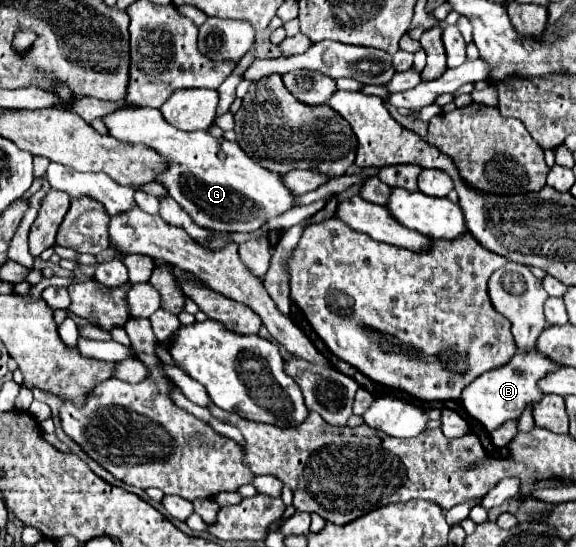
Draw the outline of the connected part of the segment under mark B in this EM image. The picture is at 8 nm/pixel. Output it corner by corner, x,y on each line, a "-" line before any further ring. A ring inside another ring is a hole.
537,351
517,353
517,355
513,355
513,359
507,365
503,365
491,373
483,373
483,377
477,377
471,385
467,385
467,389
463,389
463,393
461,393
463,411
473,421
483,425
487,431
495,431
505,421
517,419
527,403
537,403
543,397
543,393
537,387
537,381
545,373
549,373
557,367
559,365
555,361
543,357

